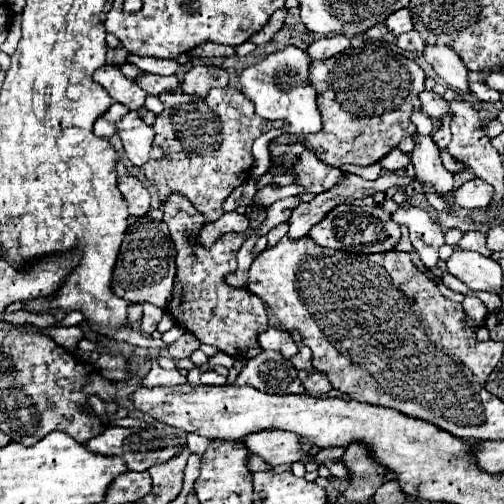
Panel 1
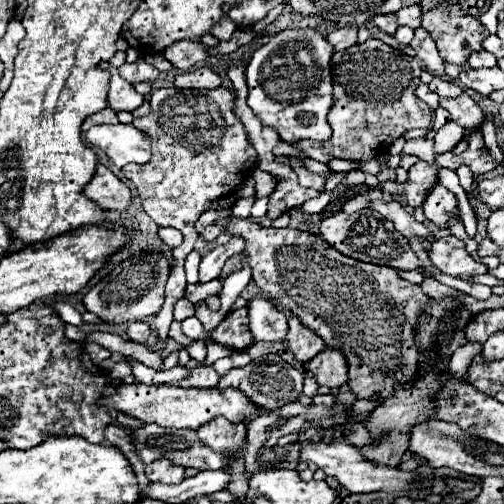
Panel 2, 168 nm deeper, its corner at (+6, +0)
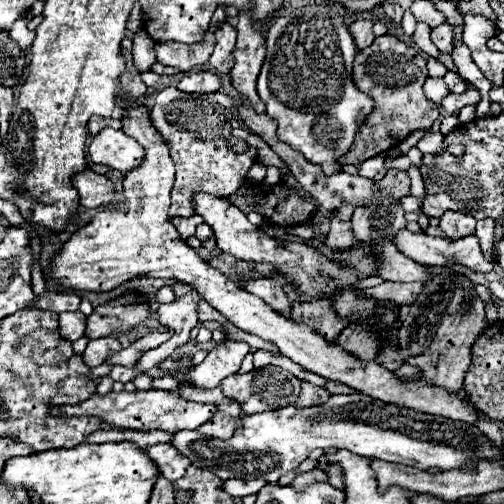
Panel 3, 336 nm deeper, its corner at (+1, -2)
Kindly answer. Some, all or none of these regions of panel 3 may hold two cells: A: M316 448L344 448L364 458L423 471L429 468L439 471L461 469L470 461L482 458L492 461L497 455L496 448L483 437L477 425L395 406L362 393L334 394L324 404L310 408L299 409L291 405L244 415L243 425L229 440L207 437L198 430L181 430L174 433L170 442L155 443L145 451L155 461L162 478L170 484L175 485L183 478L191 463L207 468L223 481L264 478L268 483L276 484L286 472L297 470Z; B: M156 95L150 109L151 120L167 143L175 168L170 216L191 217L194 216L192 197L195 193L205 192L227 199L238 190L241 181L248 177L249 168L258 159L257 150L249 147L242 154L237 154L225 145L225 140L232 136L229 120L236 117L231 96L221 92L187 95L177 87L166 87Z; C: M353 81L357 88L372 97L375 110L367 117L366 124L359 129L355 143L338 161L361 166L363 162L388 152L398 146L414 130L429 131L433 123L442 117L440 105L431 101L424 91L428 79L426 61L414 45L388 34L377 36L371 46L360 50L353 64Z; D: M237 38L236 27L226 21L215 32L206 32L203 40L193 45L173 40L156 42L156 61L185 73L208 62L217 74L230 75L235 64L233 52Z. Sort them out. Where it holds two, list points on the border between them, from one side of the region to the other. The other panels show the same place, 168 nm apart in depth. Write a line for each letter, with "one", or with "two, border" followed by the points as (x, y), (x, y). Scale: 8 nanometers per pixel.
A: two, border (169, 443), (172, 443), (191, 462)
B: one
C: one
D: two, border (213, 32), (213, 49), (208, 61)

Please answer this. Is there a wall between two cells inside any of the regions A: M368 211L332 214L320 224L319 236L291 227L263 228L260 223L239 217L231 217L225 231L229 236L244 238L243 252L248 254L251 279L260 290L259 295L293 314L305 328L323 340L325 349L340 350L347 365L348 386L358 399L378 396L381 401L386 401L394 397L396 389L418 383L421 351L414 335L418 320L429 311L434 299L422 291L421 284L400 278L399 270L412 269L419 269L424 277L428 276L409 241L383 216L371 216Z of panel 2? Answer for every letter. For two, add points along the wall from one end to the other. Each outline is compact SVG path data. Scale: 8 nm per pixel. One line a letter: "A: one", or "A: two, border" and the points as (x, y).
A: two, border (317, 236), (346, 255), (361, 261), (390, 265), (398, 270)

